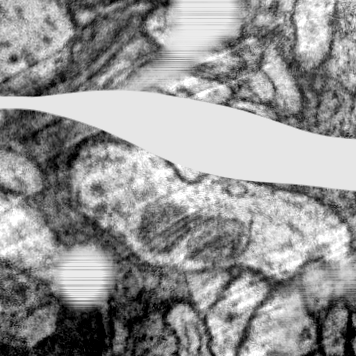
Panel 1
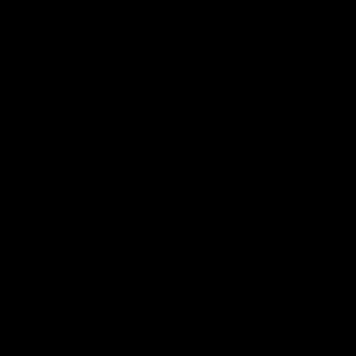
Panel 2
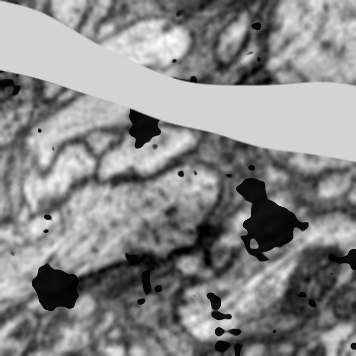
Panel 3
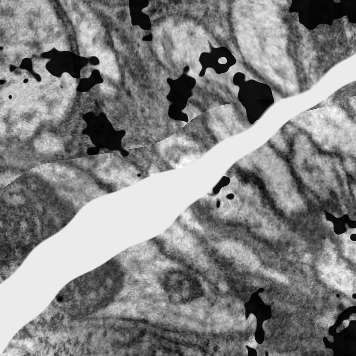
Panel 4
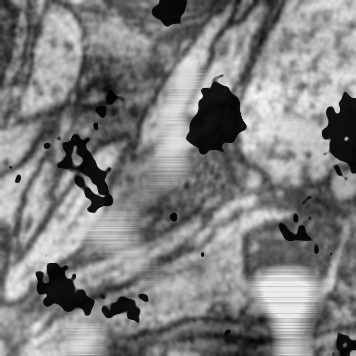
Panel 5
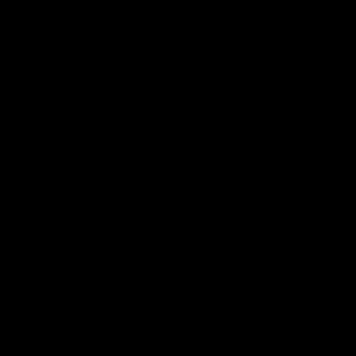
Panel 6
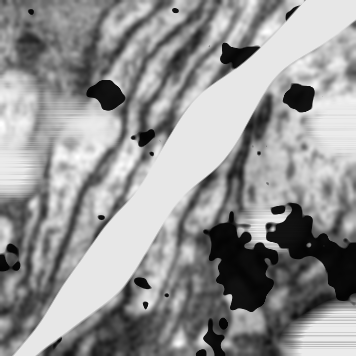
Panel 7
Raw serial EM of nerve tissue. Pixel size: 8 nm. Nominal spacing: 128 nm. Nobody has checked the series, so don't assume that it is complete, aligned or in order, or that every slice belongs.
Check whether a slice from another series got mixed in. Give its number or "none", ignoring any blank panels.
none

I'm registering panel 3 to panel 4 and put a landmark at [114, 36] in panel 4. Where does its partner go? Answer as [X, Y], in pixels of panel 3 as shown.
[210, 39]

